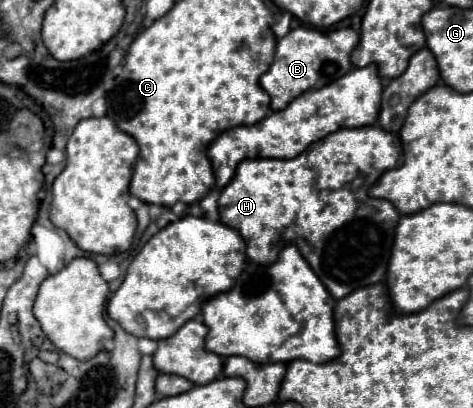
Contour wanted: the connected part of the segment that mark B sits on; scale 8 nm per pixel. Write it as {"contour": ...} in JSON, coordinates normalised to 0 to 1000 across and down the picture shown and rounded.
{"contour":[[[622,69],[613,83],[588,98],[584,142],[571,172],[550,191],[554,216],[571,235],[575,270],[600,270],[609,250],[630,240],[638,225],[660,216],[685,216],[706,196],[723,191],[744,172],[740,132],[761,103],[761,88],[744,69],[715,74],[664,74],[664,69]]]}

